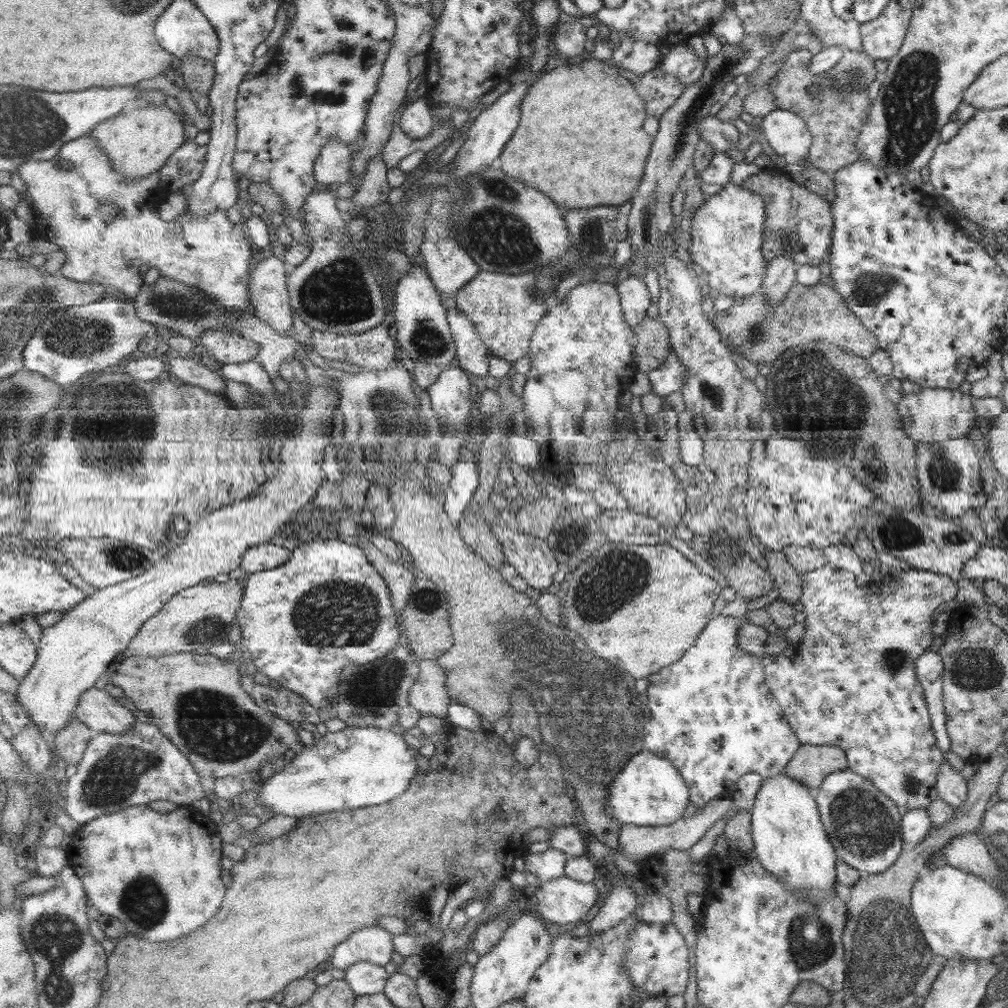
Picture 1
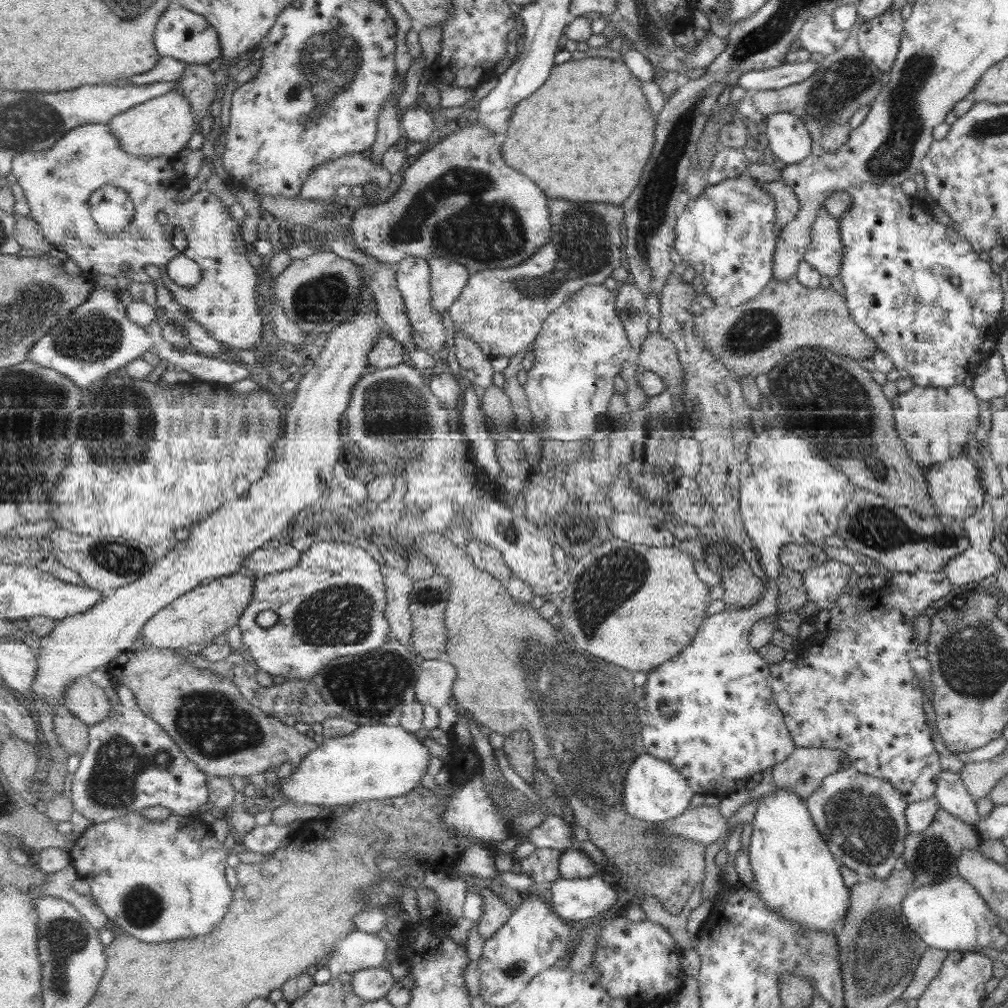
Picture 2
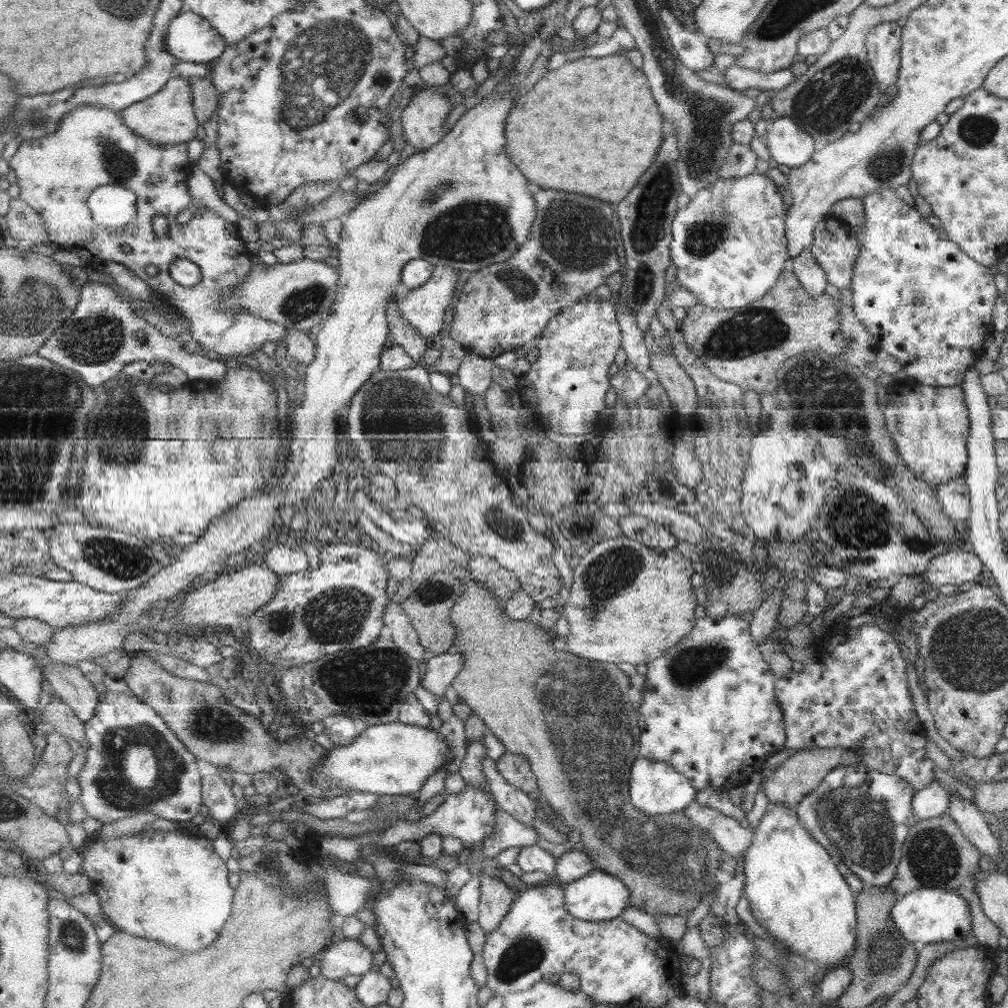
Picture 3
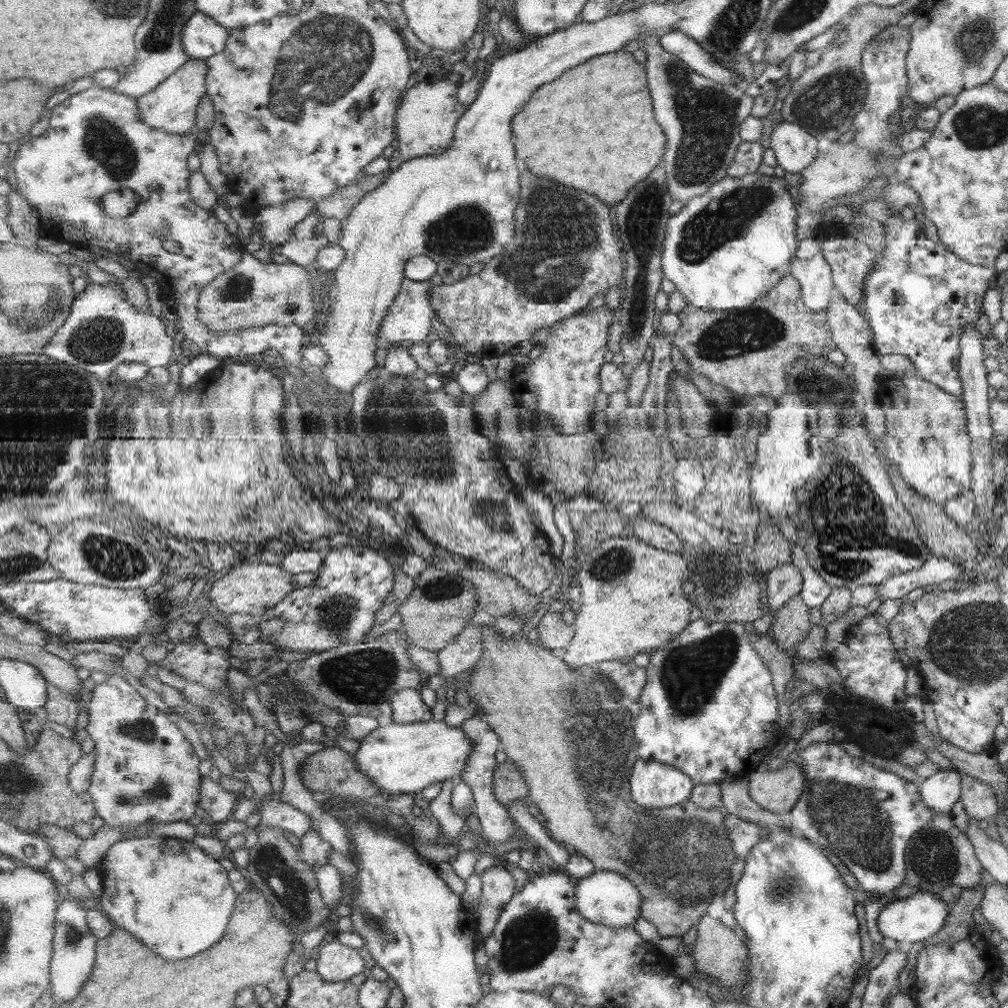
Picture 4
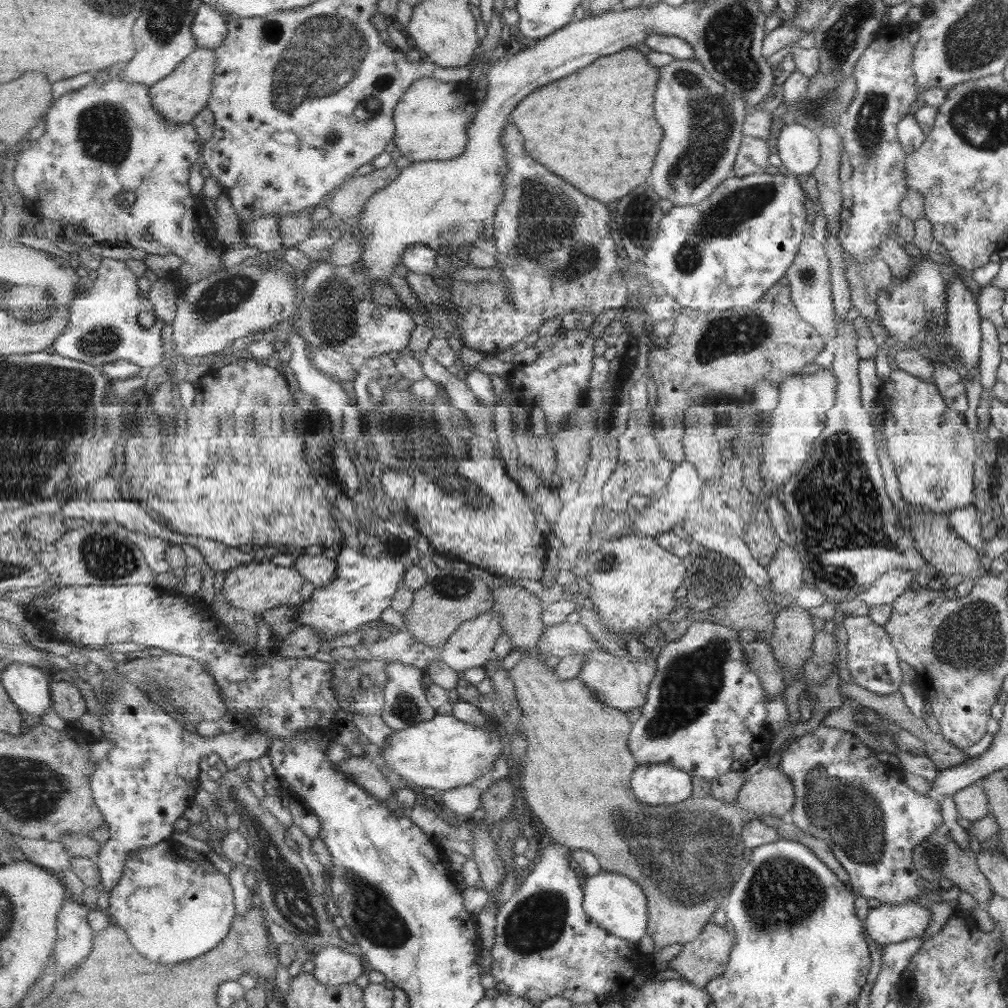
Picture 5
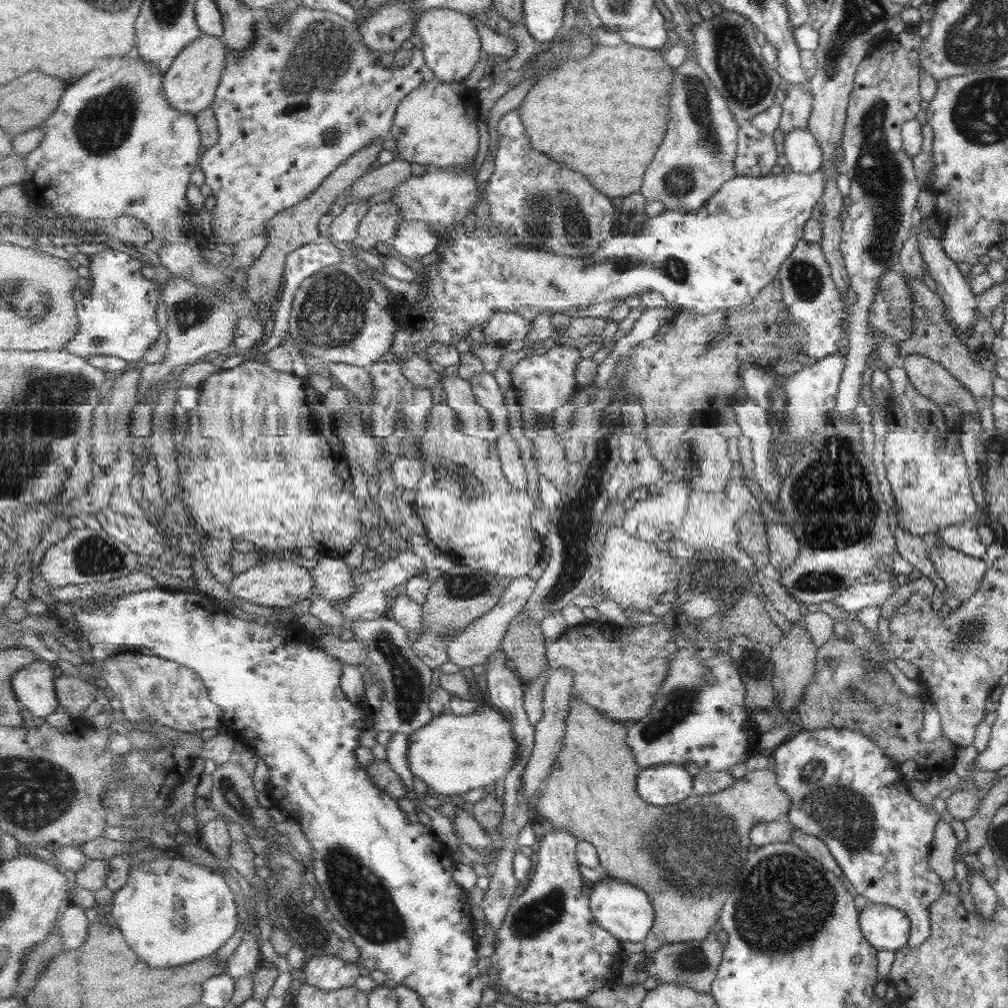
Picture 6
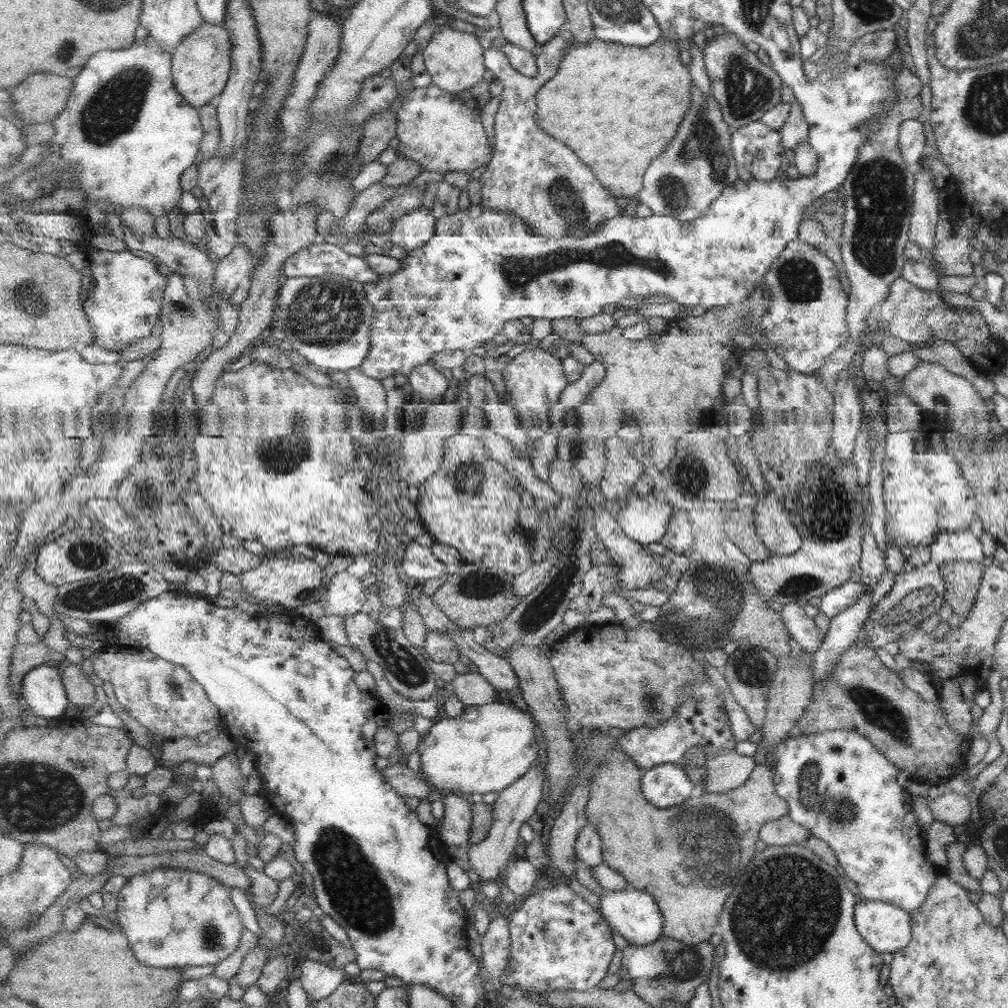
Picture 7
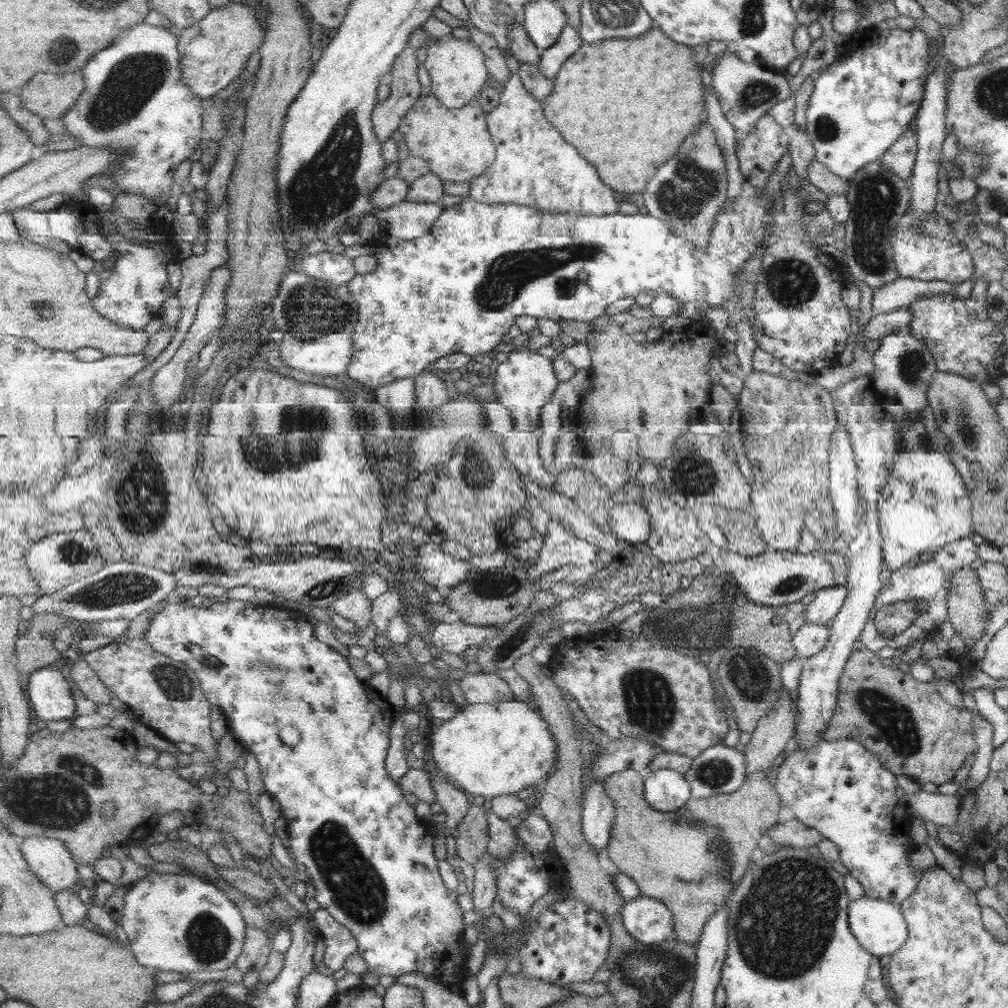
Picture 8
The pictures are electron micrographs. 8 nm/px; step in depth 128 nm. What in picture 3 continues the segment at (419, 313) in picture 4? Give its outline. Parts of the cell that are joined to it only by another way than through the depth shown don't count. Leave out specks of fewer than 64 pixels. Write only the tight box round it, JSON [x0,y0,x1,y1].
[398,266,460,338]

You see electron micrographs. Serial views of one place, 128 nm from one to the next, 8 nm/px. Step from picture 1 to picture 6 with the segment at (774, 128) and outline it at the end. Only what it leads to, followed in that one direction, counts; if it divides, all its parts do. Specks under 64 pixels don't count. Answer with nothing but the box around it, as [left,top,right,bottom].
[783,128,822,174]

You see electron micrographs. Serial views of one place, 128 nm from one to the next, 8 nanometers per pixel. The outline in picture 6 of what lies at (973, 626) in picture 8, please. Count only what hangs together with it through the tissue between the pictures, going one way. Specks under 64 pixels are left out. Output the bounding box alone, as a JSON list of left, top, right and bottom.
[927,537,988,603]

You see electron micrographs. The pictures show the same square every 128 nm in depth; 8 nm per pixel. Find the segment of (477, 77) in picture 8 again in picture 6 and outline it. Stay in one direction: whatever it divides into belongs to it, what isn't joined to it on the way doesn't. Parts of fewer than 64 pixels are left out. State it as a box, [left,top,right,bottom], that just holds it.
[416,8,482,83]

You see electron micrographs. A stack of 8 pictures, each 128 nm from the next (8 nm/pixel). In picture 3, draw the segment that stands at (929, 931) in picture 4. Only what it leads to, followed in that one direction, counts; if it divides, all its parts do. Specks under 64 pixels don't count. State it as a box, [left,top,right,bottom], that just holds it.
[889,889,972,945]

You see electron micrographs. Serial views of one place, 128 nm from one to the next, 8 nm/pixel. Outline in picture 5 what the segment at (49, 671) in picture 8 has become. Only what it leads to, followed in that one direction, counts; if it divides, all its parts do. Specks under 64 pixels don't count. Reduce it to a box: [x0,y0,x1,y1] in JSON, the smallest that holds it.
[2,662,52,719]

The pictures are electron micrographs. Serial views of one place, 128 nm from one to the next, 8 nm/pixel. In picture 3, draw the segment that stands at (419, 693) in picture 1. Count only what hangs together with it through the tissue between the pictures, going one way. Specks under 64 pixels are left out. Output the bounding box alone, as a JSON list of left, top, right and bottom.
[422,646,465,701]

